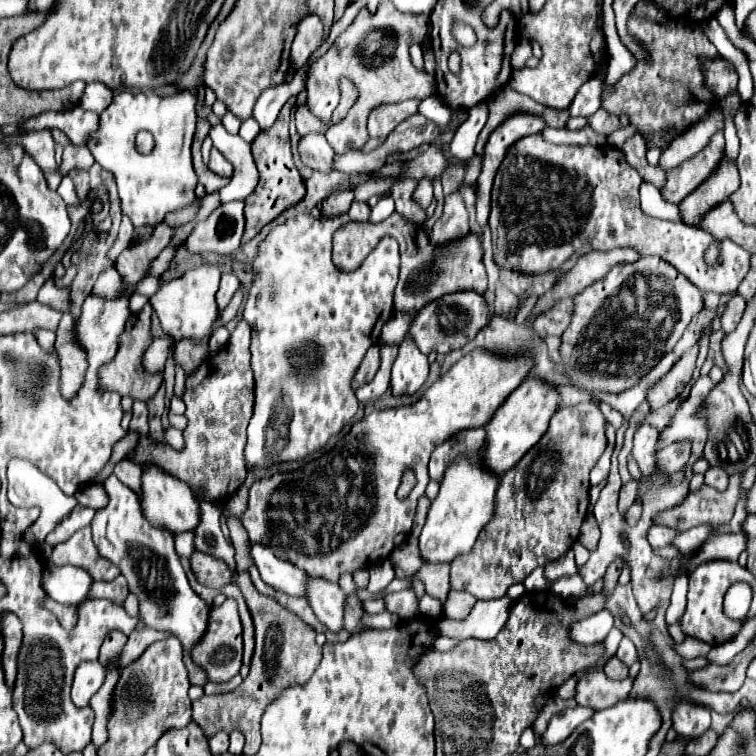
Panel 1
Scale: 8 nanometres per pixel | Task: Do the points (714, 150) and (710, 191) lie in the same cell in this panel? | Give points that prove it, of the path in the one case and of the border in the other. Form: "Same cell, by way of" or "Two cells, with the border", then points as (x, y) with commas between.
Two cells, with the border (679, 205), (686, 197), (690, 197), (696, 189), (699, 189), (703, 182), (708, 181), (718, 171), (718, 167), (722, 165), (724, 159)

